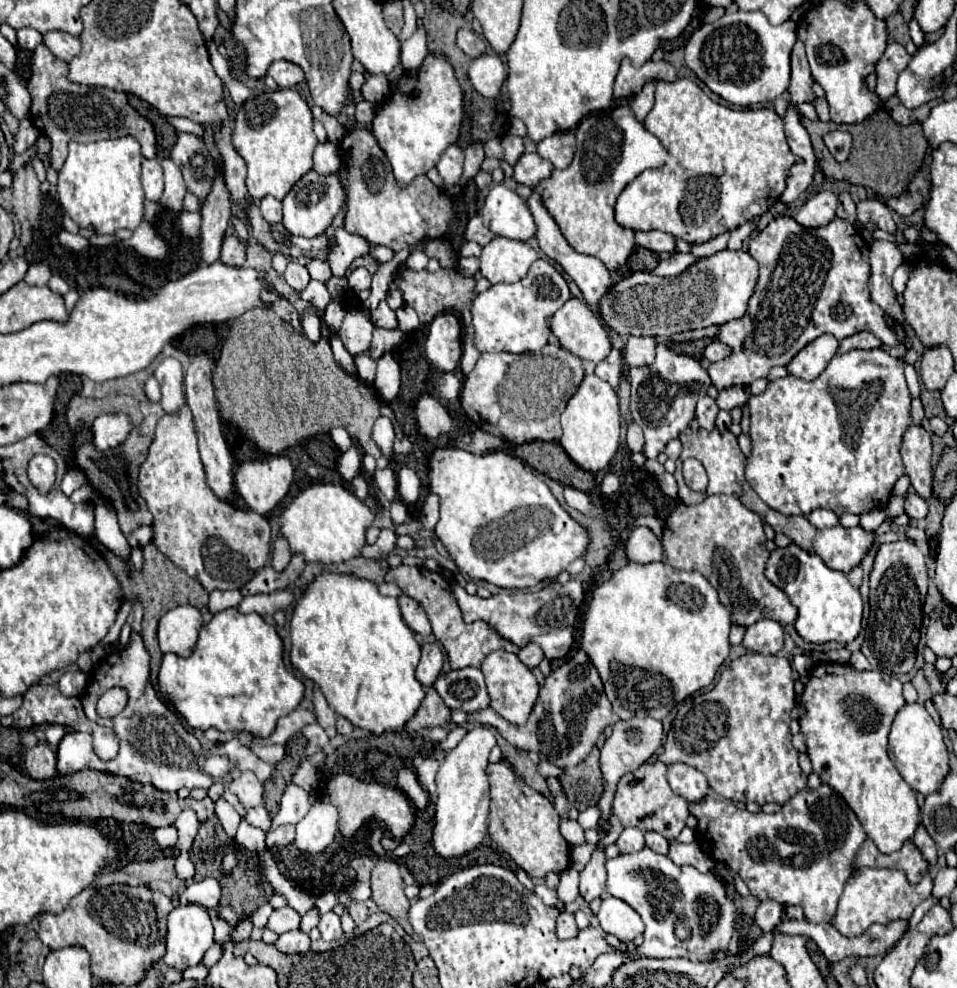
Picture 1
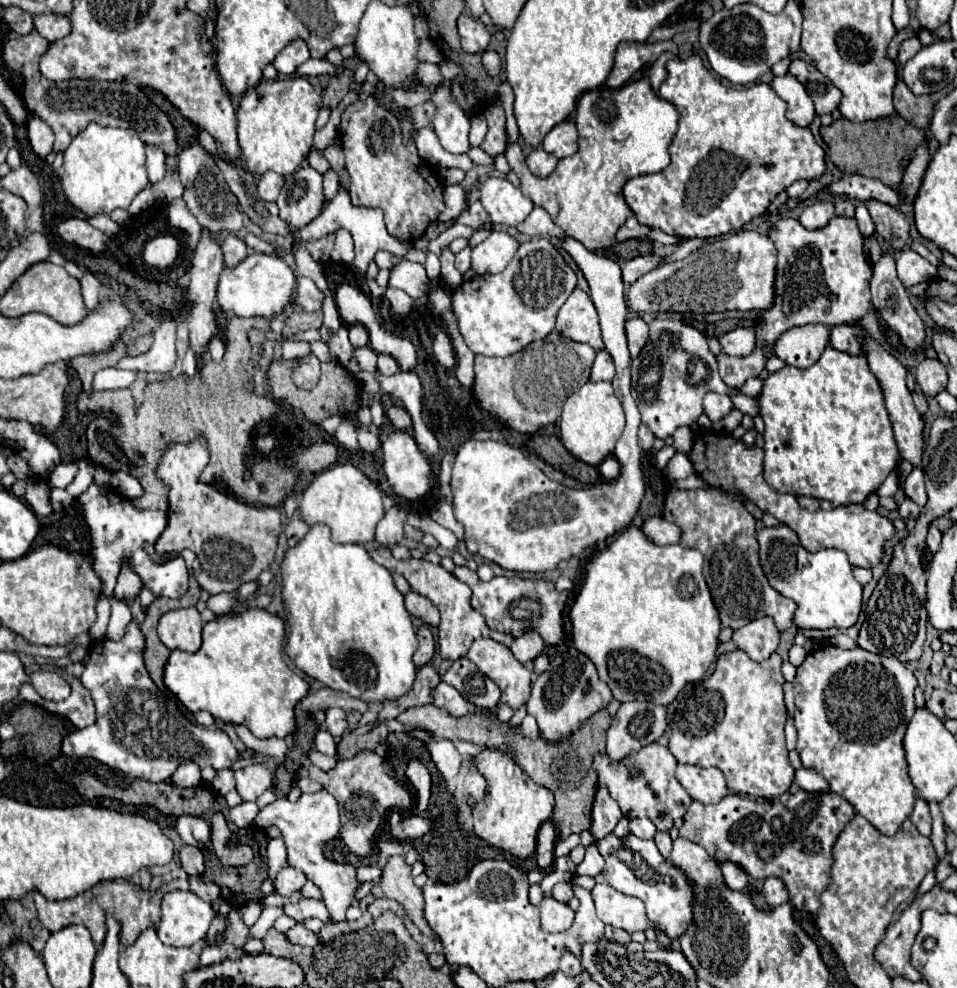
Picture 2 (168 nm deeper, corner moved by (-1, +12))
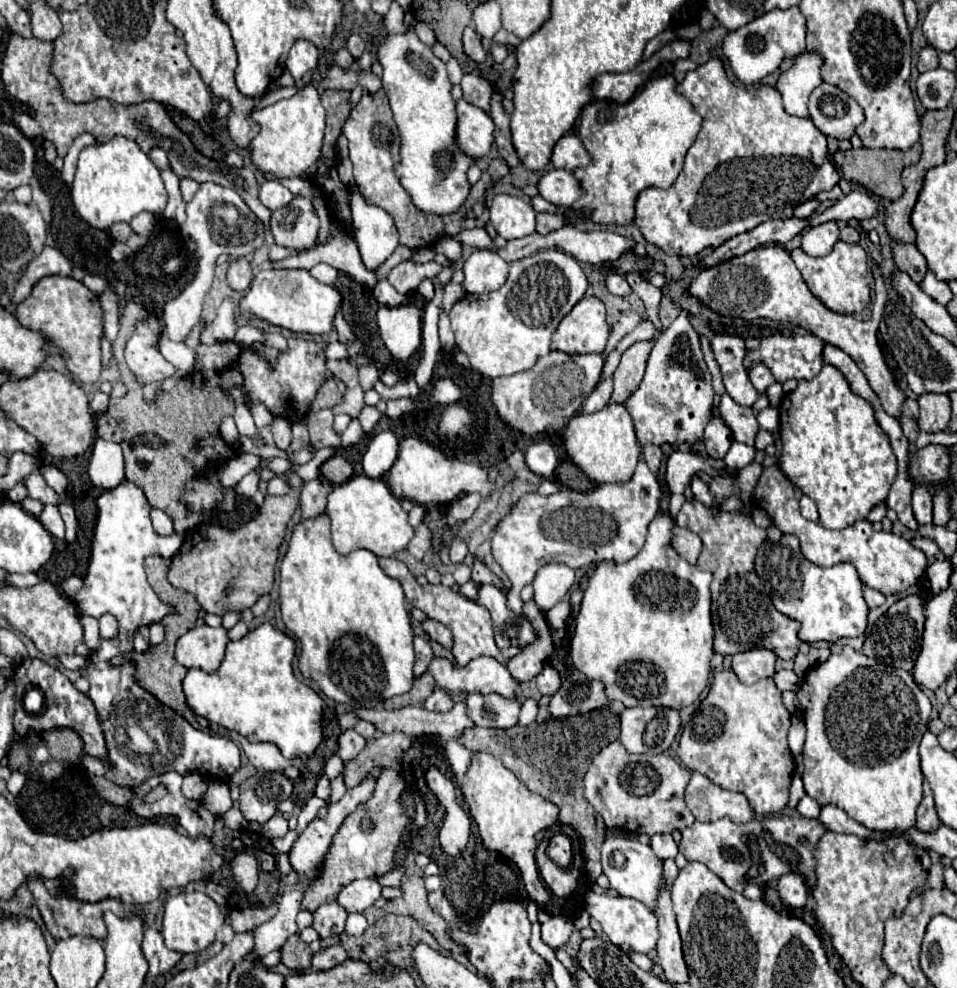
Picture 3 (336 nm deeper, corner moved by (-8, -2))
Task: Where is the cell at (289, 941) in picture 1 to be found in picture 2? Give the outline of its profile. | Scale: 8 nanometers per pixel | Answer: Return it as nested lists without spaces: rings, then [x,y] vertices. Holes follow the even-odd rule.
[[[296,924],[292,926],[288,932],[286,932],[286,938],[292,942],[292,944],[300,944],[300,946],[316,946],[320,940],[314,932],[310,932],[308,928],[304,928],[304,924]]]

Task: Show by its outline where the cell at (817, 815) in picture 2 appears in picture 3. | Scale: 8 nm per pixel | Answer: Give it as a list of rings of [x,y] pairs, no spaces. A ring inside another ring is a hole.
[[[773,816],[767,820],[753,820],[747,824],[735,824],[729,818],[719,818],[717,822],[693,822],[685,830],[681,830],[683,838],[679,842],[679,852],[689,860],[703,862],[709,870],[713,870],[731,890],[743,892],[747,884],[771,884],[771,880],[781,878],[787,872],[801,872],[805,874],[809,886],[815,882],[815,858],[813,850],[817,840],[825,834],[819,820],[809,818],[789,818],[789,816]]]

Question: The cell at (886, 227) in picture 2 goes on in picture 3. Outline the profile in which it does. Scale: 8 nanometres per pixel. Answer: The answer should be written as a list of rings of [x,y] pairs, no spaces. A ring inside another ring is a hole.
[[[893,244],[893,256],[895,256],[897,268],[907,272],[913,282],[919,284],[923,280],[923,276],[927,272],[927,260],[923,258],[923,254],[917,250],[915,244],[907,244],[907,246]]]

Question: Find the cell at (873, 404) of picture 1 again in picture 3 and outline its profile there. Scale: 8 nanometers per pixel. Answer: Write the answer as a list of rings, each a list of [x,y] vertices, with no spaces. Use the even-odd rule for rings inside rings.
[[[825,364],[813,380],[801,380],[793,392],[785,394],[779,406],[779,420],[783,444],[779,466],[793,486],[801,488],[803,494],[815,500],[821,526],[829,530],[843,530],[857,520],[865,520],[871,508],[887,500],[889,488],[897,476],[895,454],[887,442],[887,434],[879,430],[879,424],[871,414],[871,404],[849,390],[847,380],[839,374],[839,370],[835,370],[835,366]]]

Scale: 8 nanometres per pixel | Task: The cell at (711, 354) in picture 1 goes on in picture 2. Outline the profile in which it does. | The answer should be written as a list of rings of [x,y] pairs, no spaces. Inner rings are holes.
[[[750,328],[730,330],[730,332],[722,334],[718,340],[720,340],[722,350],[724,350],[726,354],[730,354],[730,356],[746,356],[748,352],[752,352],[754,342],[756,342]]]

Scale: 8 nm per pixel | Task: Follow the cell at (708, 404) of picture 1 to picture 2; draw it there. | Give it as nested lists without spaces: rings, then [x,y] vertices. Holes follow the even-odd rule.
[[[708,392],[704,396],[704,414],[714,422],[714,420],[722,420],[730,410],[732,410],[732,402],[726,394],[718,394],[718,392]]]

